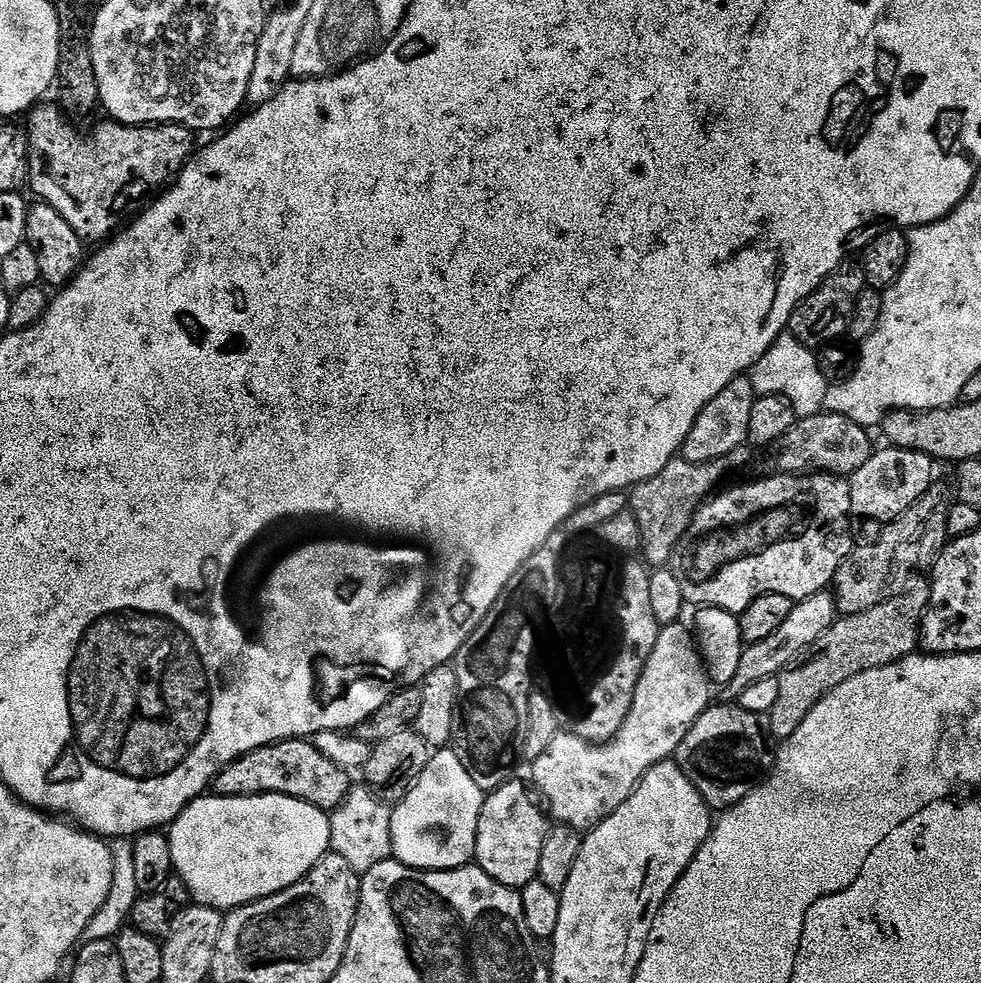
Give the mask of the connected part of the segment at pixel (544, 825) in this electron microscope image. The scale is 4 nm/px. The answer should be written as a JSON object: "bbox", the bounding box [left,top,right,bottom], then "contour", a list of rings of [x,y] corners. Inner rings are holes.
{"bbox":[476,778,550,890],"contour":[[[514,778],[489,793],[479,815],[476,831],[477,867],[500,885],[521,890],[537,879],[538,861],[550,827],[547,815],[532,802],[524,783]]]}

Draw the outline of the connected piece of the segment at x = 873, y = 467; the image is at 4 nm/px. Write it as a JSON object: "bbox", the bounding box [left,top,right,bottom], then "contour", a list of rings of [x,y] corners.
{"bbox":[850,446,934,522],"contour":[[[891,446],[873,451],[871,458],[850,477],[850,502],[853,513],[864,520],[891,522],[898,519],[903,512],[921,503],[924,495],[929,495],[934,483],[932,467],[932,457],[921,452],[907,452]]]}

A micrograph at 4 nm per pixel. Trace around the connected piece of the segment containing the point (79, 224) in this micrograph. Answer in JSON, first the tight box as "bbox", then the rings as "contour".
{"bbox":[26,102,198,246],"contour":[[[41,102],[27,113],[26,131],[28,133],[28,157],[30,158],[30,170],[28,171],[27,187],[32,188],[32,192],[43,203],[54,206],[54,210],[58,210],[58,214],[62,214],[62,218],[66,218],[66,222],[70,222],[70,226],[76,233],[79,234],[81,240],[87,242],[92,246],[99,246],[109,239],[121,226],[127,225],[130,218],[135,218],[160,195],[162,186],[179,176],[180,171],[184,169],[185,164],[192,159],[194,153],[197,151],[198,143],[197,137],[194,135],[193,129],[185,128],[182,124],[153,124],[151,126],[141,126],[139,124],[117,124],[115,120],[105,119],[105,124],[100,124],[96,128],[96,136],[80,136],[80,132],[75,128],[77,126],[61,109],[59,103]]]}

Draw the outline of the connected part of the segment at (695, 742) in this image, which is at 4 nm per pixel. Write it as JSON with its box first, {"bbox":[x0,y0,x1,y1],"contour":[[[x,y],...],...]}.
{"bbox":[674,702,777,810],"contour":[[[716,702],[690,726],[674,759],[682,774],[694,782],[709,809],[727,810],[747,798],[767,777],[776,764],[777,751],[767,715],[751,713],[735,703]]]}

